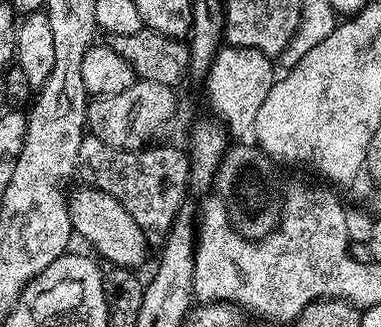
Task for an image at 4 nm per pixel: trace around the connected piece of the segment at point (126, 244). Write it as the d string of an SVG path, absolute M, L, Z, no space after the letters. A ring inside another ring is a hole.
M88 185L80 187L68 197L68 214L73 232L96 248L97 258L105 257L111 266L119 269L139 270L139 265L148 257L150 246L142 227L134 223L134 215L130 215L130 211L126 211L126 207L122 207L114 195Z

